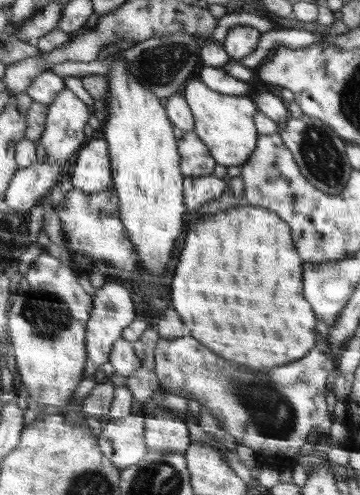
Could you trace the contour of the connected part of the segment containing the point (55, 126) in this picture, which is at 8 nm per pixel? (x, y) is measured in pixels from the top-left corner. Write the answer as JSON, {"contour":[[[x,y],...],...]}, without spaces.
{"contour":[[[66,86],[54,102],[47,105],[45,129],[37,142],[44,146],[47,160],[64,166],[66,160],[82,146],[84,128],[90,118],[86,108],[84,102]]]}

